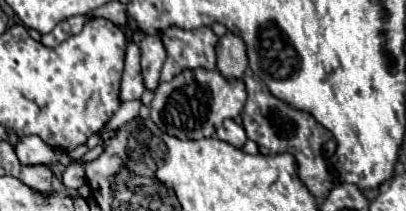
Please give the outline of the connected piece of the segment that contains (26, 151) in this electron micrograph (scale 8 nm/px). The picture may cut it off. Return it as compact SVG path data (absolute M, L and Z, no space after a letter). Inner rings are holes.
M22 136L16 142L16 154L22 164L52 164L54 160L60 160L63 165L77 163L82 165L80 160L72 160L60 150L52 150L46 146L38 136Z

